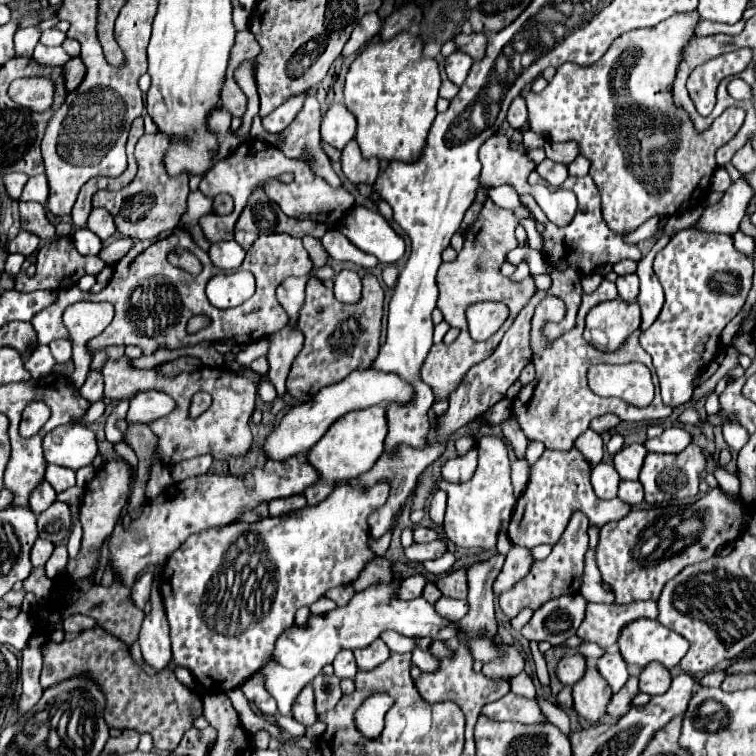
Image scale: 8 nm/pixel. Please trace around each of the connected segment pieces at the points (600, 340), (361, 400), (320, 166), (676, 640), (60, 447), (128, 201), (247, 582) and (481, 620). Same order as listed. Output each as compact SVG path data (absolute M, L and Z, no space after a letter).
M620 298L594 306L586 316L584 338L600 350L620 350L628 336L640 328L640 308Z
M362 370L362 372L352 372L348 378L344 378L338 384L326 386L320 390L310 402L302 402L298 406L292 406L280 424L266 436L262 444L262 454L268 460L286 460L296 454L308 452L330 428L332 422L336 422L342 414L352 412L352 410L362 410L374 404L388 404L390 400L396 402L406 402L412 396L412 388L400 380L396 374L384 374L384 372L374 372L374 370Z
M308 98L308 102L304 102L304 108L298 112L298 116L296 116L296 118L288 124L288 128L282 130L280 134L270 134L268 130L264 132L262 118L259 115L253 118L250 134L252 134L252 138L256 138L256 140L260 140L260 142L266 142L266 144L272 144L272 146L276 146L276 148L282 148L282 150L284 150L284 156L288 156L288 158L302 158L302 156L310 154L310 156L314 158L312 166L314 166L316 174L322 176L322 178L326 178L326 182L328 182L330 186L336 186L336 188L338 188L338 186L340 186L340 180L338 180L338 176L334 174L328 156L320 150L320 132L318 132L318 130L320 130L320 104L318 104L316 98Z
M638 618L622 628L618 648L626 664L644 668L650 662L660 662L666 668L674 668L688 652L688 642L658 620Z
M84 424L58 426L44 438L44 456L50 464L78 470L98 456L96 436Z
M162 132L144 134L136 144L136 160L138 160L138 174L136 178L118 192L98 190L92 196L94 206L104 206L112 216L114 224L120 234L138 240L150 240L164 230L172 230L178 226L182 214L186 212L186 198L188 198L188 174L180 174L170 178L164 170L162 156L168 148L168 136Z
M340 482L316 506L306 506L278 518L268 516L256 524L232 522L232 526L190 536L168 558L160 584L172 638L172 662L168 670L178 666L190 670L206 692L228 692L244 684L270 662L276 640L294 624L294 614L300 606L318 602L332 588L352 584L366 564L376 558L368 546L370 530L366 520L386 504L390 490L390 482L378 482L372 488Z
M494 554L484 562L468 568L468 604L470 612L458 622L466 632L496 634L498 624L494 618L494 592L492 582L504 564L504 554Z

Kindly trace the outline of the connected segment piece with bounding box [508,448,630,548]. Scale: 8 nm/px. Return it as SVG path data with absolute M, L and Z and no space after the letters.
M576 448L572 450L572 454L546 450L542 458L534 464L528 486L516 502L508 536L512 544L524 546L524 548L534 548L538 544L554 546L560 534L564 532L568 518L574 510L582 510L590 518L590 524L604 526L606 522L624 518L624 514L630 510L630 504L622 502L620 498L600 500L594 494L594 488L590 484L590 464Z

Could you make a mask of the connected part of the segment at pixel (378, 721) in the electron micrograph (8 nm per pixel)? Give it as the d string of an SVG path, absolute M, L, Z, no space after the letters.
M376 694L365 700L360 710L354 715L354 722L366 738L374 738L384 728L384 714L392 706L392 698L386 694Z

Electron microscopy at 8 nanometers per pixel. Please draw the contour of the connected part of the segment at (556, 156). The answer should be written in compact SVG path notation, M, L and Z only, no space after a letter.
M546 142L544 144L544 150L546 150L546 156L554 162L560 162L560 164L570 164L580 152L576 152L576 144L574 142L564 142L564 144L552 144L552 142Z

